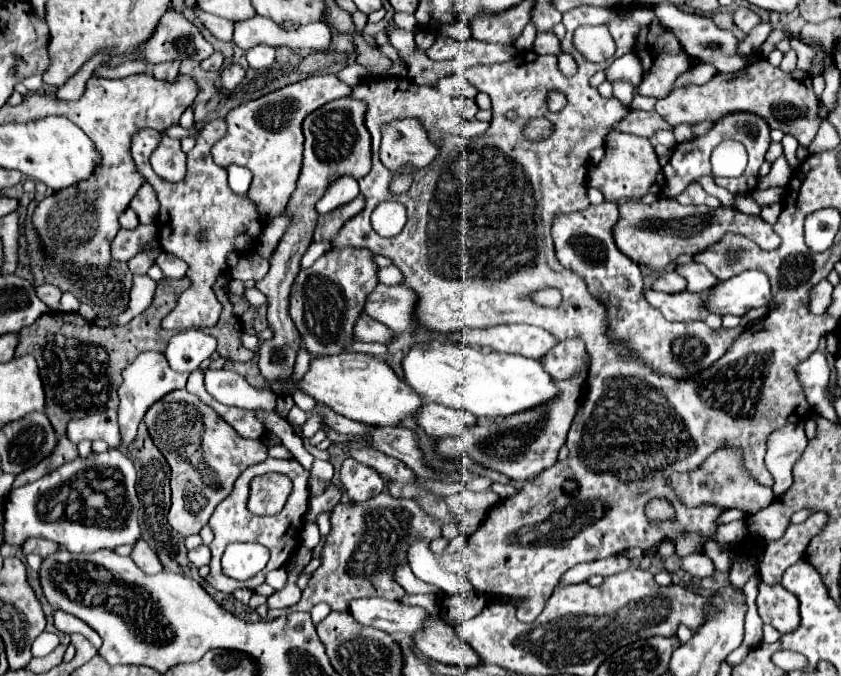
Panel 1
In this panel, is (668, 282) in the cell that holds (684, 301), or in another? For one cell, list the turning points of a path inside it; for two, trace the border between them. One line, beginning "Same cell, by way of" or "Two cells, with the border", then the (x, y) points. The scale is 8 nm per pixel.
Two cells, with the border (652, 289), (664, 292), (665, 294), (678, 294), (678, 292), (685, 291)

